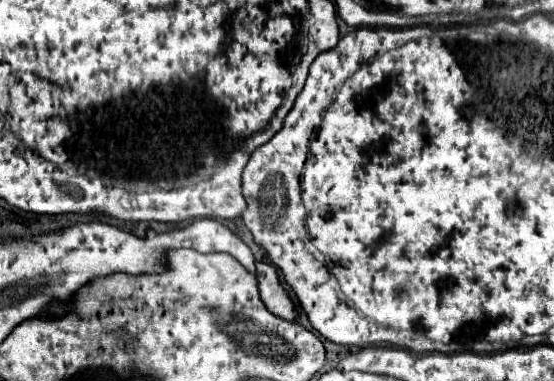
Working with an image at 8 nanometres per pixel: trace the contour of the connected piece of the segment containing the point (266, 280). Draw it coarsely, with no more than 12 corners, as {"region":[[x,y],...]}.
{"region":[[257,263],[257,281],[267,309],[299,323],[295,303],[273,265]]}

